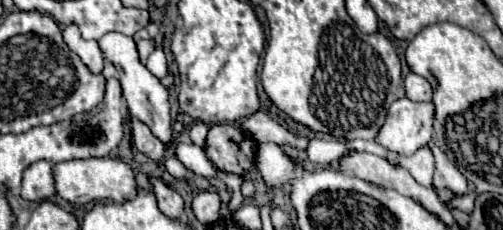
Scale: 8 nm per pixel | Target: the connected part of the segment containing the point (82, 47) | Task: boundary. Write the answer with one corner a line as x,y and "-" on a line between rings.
72,24
66,26
64,30
64,42
68,44
68,48
80,56
80,60
84,62
84,66
92,72
92,74
102,74
102,66
104,66
104,56
98,48
96,40
84,40
80,36
80,30

